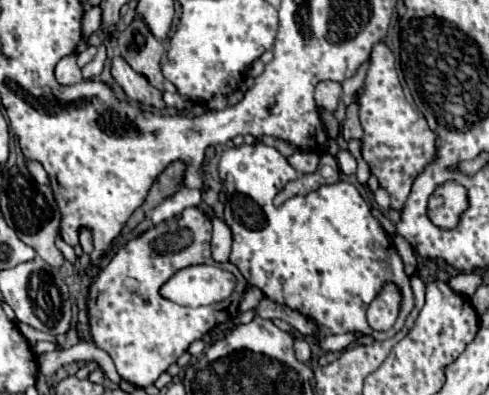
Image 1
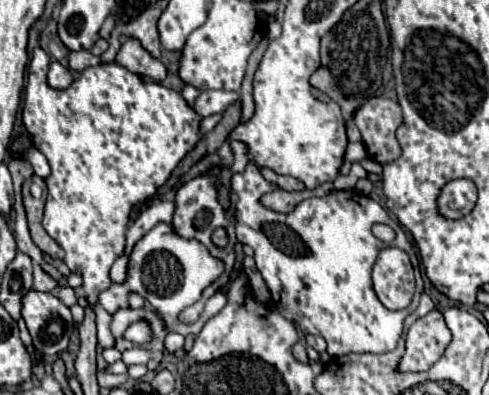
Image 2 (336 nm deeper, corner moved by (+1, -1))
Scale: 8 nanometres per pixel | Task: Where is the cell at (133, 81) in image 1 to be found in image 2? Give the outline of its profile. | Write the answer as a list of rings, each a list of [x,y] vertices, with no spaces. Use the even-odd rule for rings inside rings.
[[[129,38],[121,46],[115,62],[119,66],[125,66],[133,74],[149,76],[149,78],[153,78],[157,82],[161,82],[165,78],[165,74],[167,74],[165,66],[161,64],[161,60],[151,56],[151,54],[147,54],[147,50],[143,50],[143,46],[141,46],[141,42],[137,38]]]

